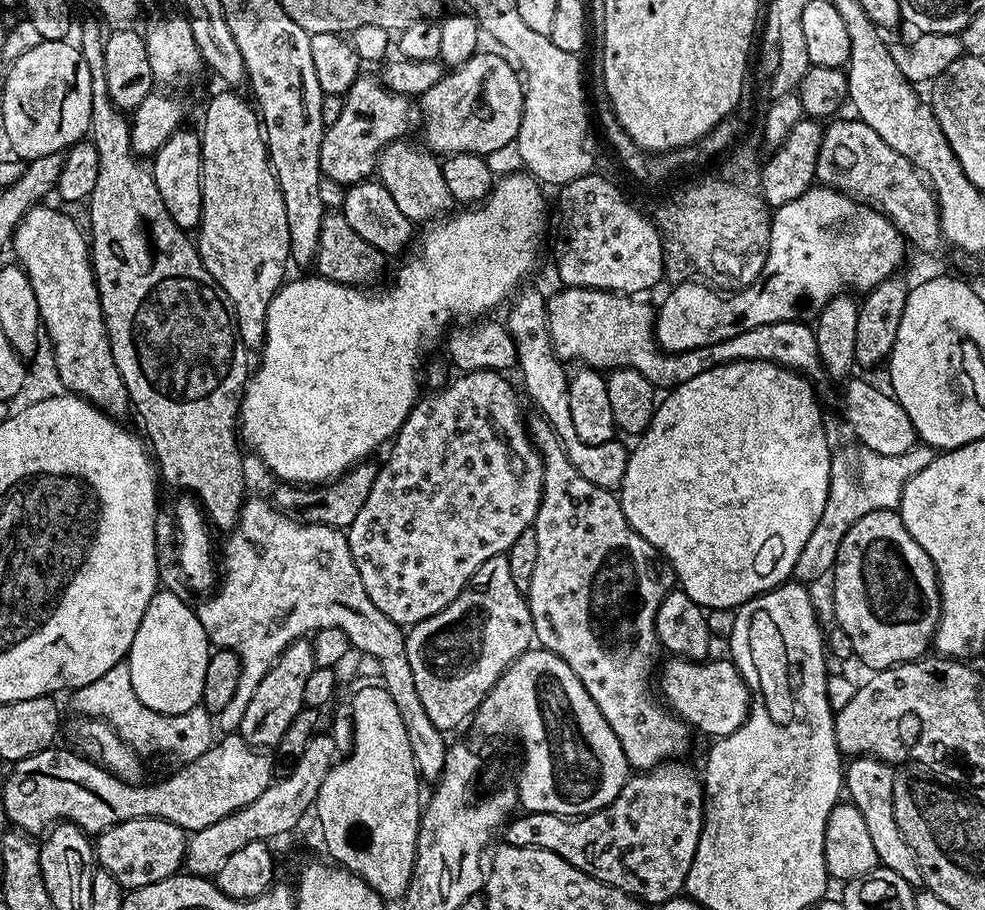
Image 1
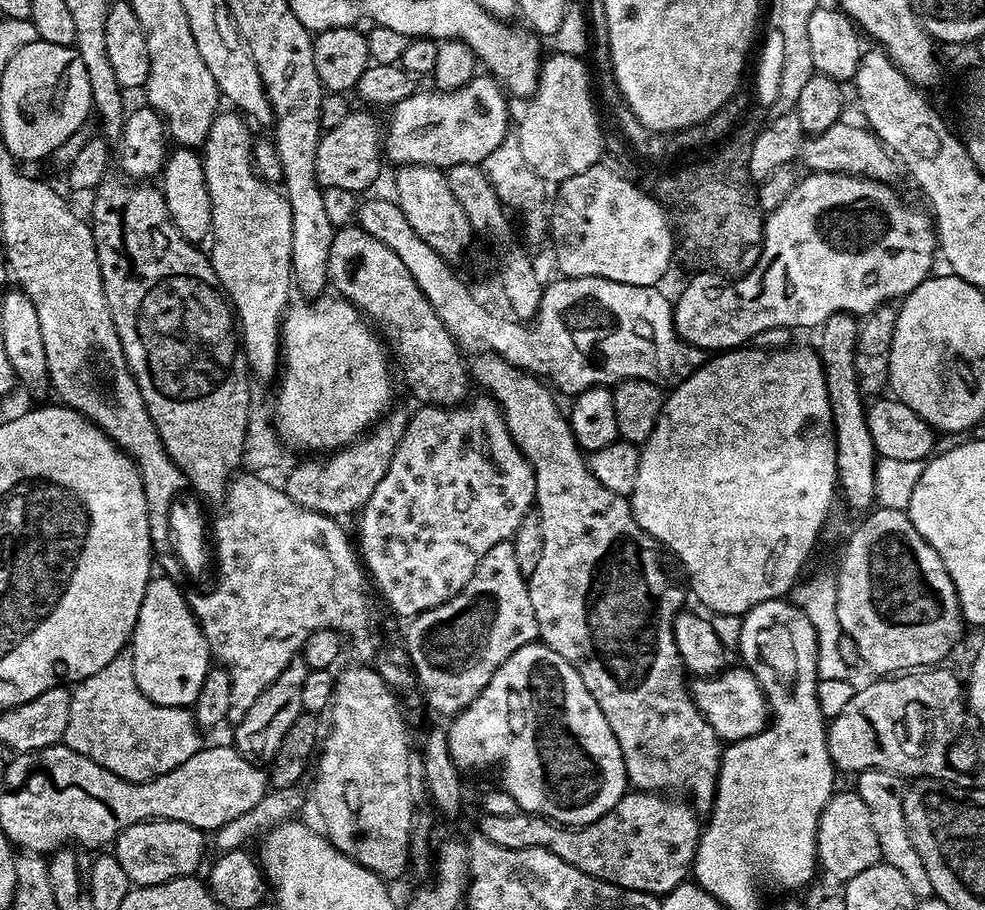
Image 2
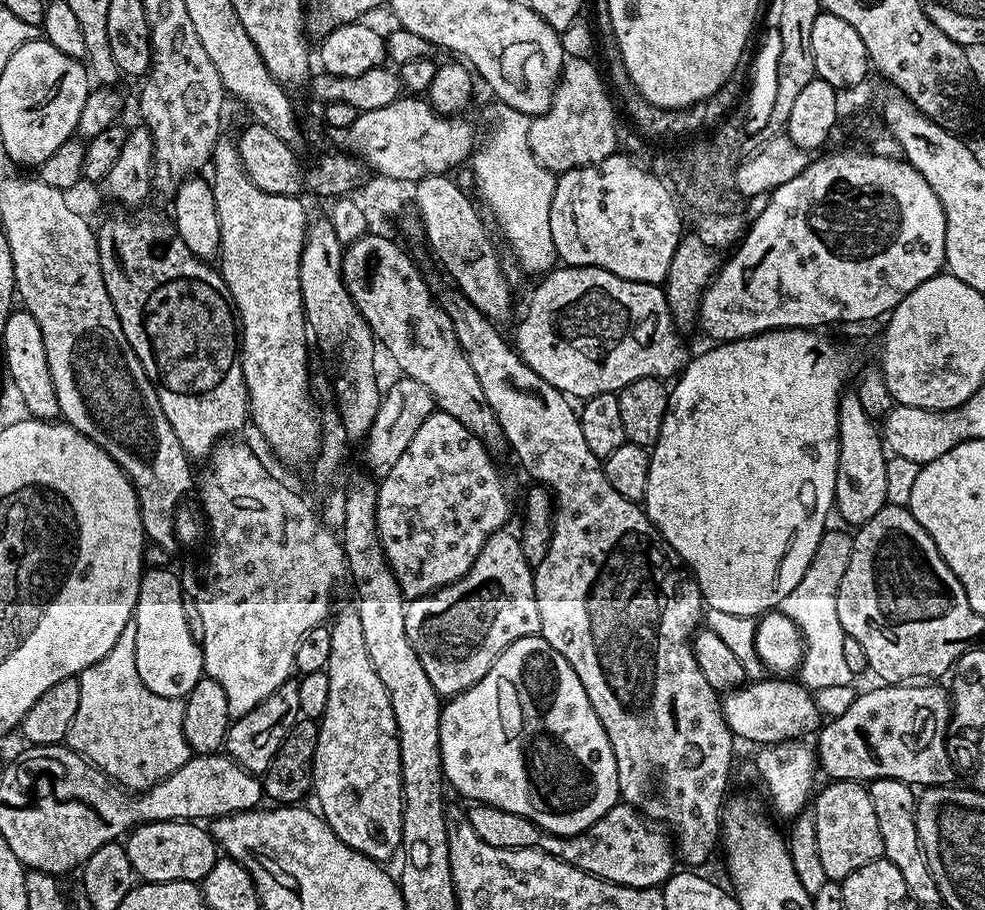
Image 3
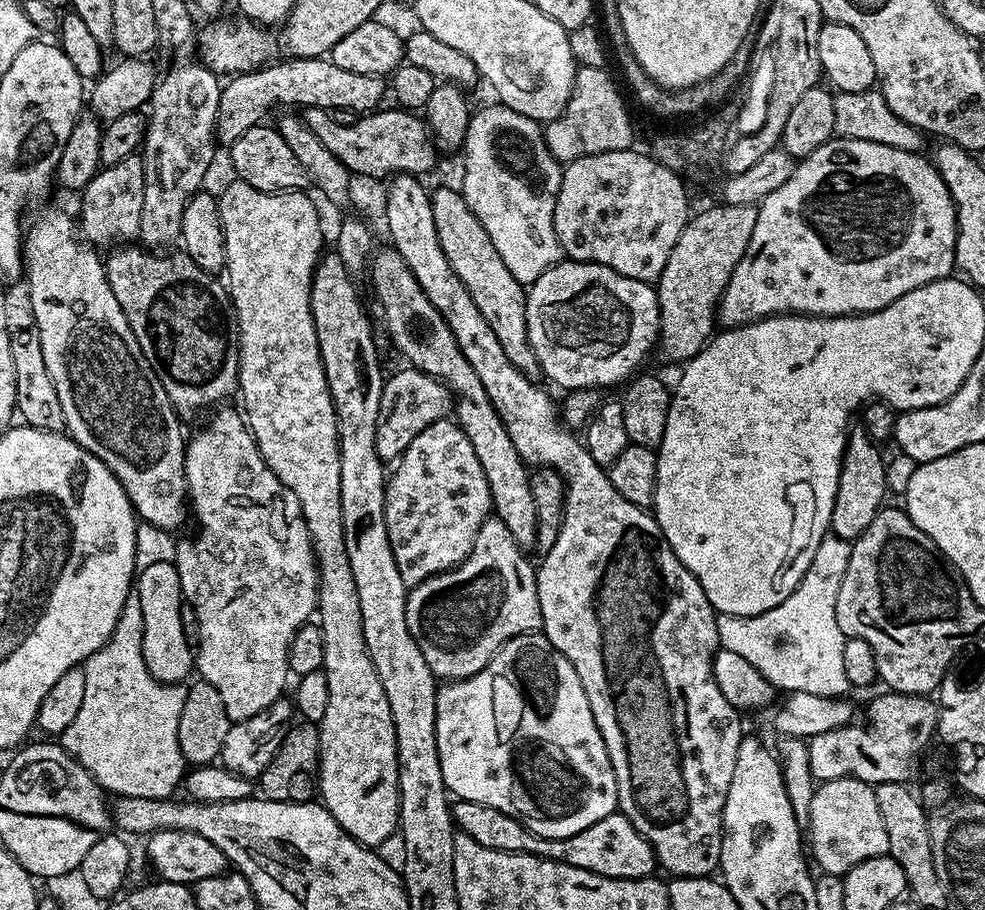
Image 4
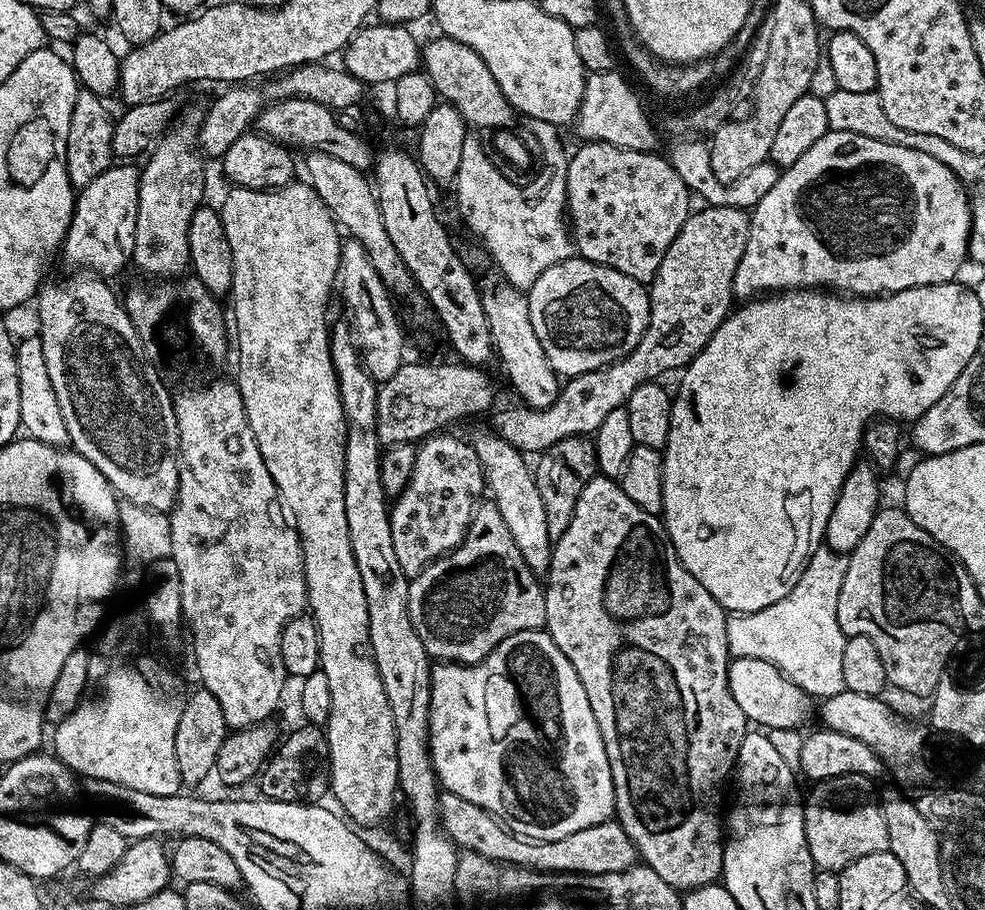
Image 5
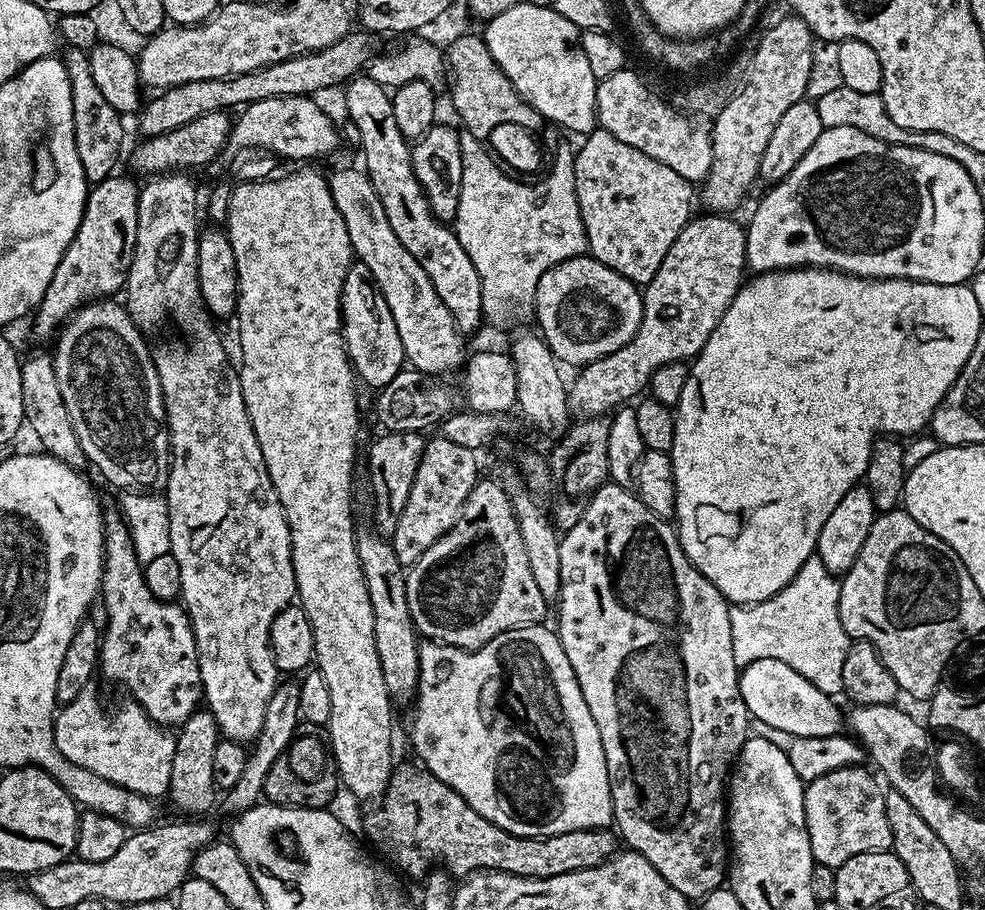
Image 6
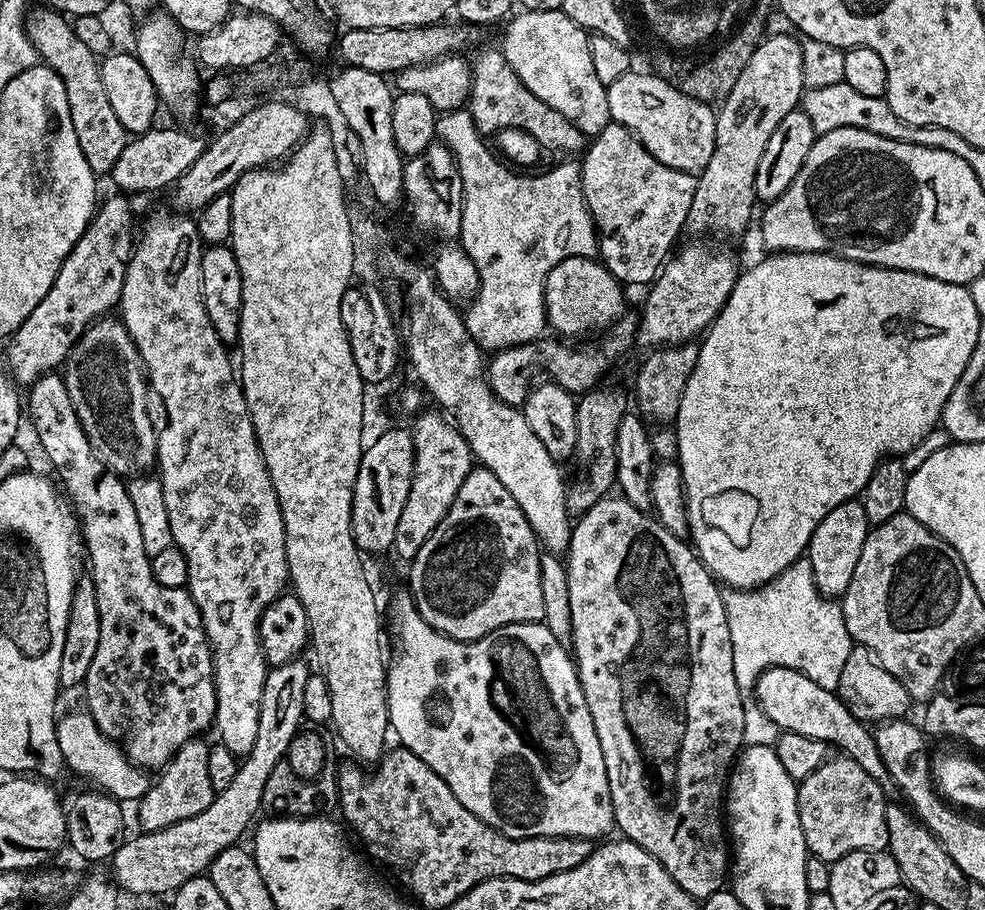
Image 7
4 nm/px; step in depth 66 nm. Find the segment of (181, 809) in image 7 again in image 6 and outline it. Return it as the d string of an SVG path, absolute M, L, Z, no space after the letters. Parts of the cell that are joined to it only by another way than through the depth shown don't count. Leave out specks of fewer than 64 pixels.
M206 708L197 709L196 713L179 727L176 736L174 758L171 762L168 801L182 812L200 814L208 811L214 804L218 789L214 782L214 753L220 739L219 728L212 712Z

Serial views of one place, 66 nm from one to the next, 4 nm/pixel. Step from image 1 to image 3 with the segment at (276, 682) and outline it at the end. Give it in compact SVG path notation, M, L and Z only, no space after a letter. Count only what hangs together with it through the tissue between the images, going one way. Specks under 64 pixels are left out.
M289 678L285 684L278 686L278 690L274 690L274 694L270 694L270 698L254 706L254 710L231 721L223 751L247 772L262 774L270 766L274 754L278 754L278 746L282 746L282 742L299 719L301 715L298 706L298 683L295 679Z

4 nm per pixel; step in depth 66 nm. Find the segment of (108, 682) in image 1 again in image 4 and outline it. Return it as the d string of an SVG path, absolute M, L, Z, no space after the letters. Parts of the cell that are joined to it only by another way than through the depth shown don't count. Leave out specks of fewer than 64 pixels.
M135 590L129 592L126 598L126 606L122 606L122 614L118 618L118 622L114 626L114 630L110 634L107 642L101 646L94 654L90 654L90 658L85 660L83 665L86 674L86 694L82 698L82 707L78 709L78 715L74 718L74 722L70 726L66 726L66 730L60 733L58 743L61 748L65 748L68 753L75 758L76 761L83 766L102 786L108 784L120 784L118 789L119 795L130 796L132 798L154 798L155 800L166 800L173 795L172 792L176 787L181 787L182 781L186 776L186 763L183 752L179 749L178 744L178 724L182 715L182 706L186 700L188 689L183 683L179 684L161 684L160 681L153 678L150 670L144 661L144 623L142 622L142 602L138 602L138 594Z

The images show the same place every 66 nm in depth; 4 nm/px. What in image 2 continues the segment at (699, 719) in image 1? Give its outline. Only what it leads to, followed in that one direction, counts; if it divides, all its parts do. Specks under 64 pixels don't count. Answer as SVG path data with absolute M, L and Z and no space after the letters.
M743 666L725 667L717 676L701 676L693 679L690 684L692 700L698 710L714 726L721 741L731 742L757 736L769 723L770 709L764 699L764 692L756 681L756 676Z

